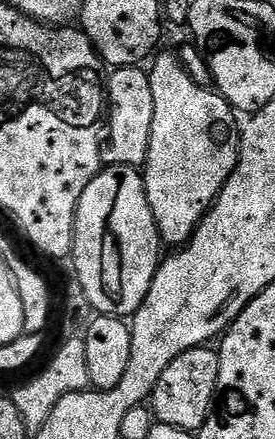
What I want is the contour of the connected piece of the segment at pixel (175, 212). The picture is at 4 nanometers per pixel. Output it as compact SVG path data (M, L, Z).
M161 54L149 66L155 111L153 132L149 140L149 156L142 175L149 208L155 217L162 245L178 248L187 245L187 241L195 235L195 229L199 227L201 220L215 203L215 197L235 171L239 159L241 126L240 123L235 123L236 111L231 109L222 94L214 89L206 90L205 87L198 86L187 71L190 69L176 55L175 59L171 54Z

